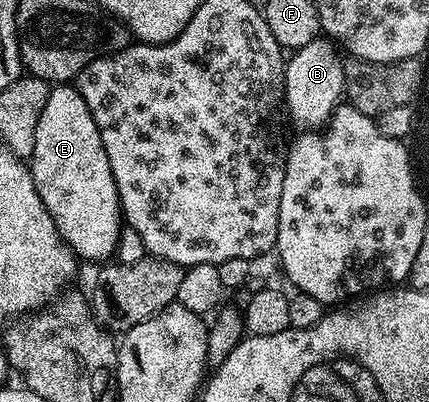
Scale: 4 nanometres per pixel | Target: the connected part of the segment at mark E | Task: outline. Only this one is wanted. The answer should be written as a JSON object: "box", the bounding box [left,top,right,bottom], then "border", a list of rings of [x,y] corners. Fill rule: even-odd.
{"box":[28,86,124,260],"border":[[[51,86],[48,101],[44,101],[44,113],[40,113],[40,121],[36,124],[36,149],[28,166],[40,201],[44,201],[63,243],[75,256],[79,260],[113,256],[124,230],[122,202],[118,199],[116,181],[112,177],[112,165],[108,165],[108,153],[104,153],[104,141],[100,141],[100,129],[77,86]]]}

